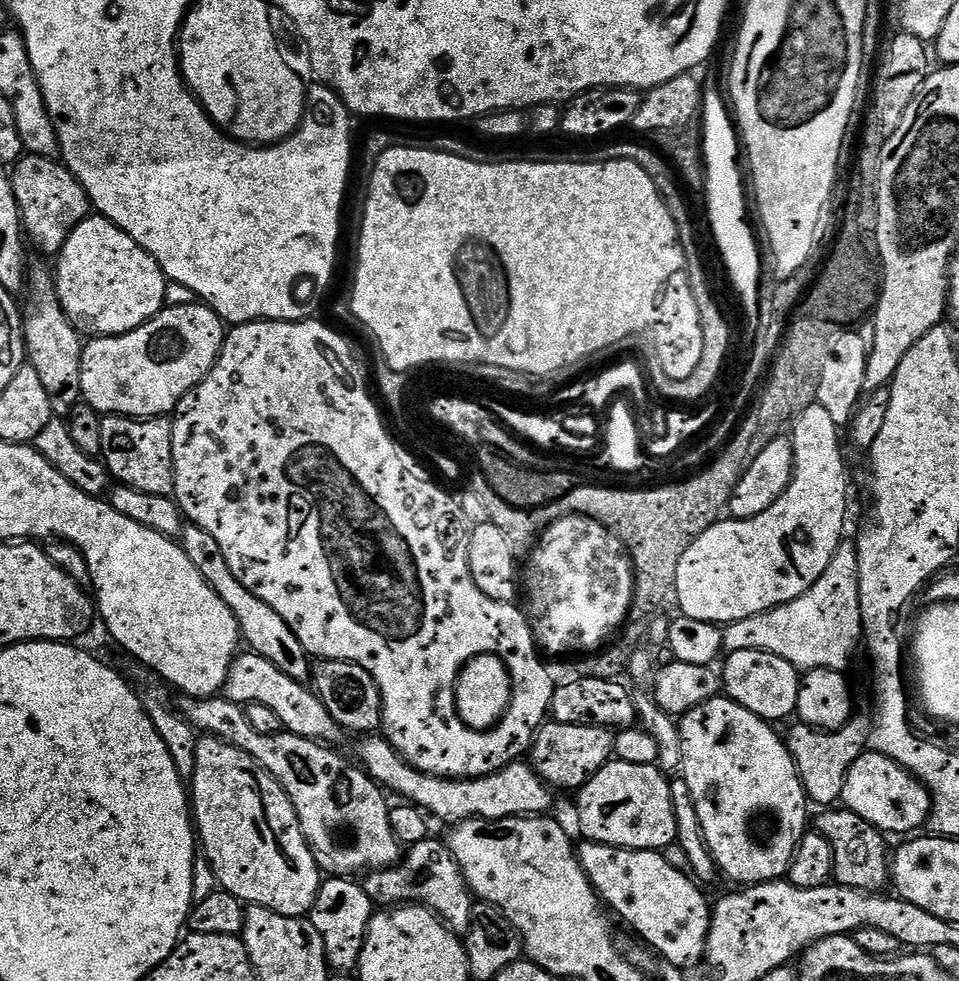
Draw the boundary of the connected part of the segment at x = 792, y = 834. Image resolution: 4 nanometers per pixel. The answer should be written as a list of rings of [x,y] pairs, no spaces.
[[[724,694],[715,696],[712,700],[702,702],[702,706],[685,712],[683,716],[679,717],[678,727],[681,736],[680,767],[682,769],[682,777],[690,788],[690,794],[692,795],[693,802],[696,804],[698,822],[701,823],[704,841],[715,860],[717,869],[723,875],[725,872],[730,879],[737,880],[740,883],[737,885],[740,886],[751,886],[781,879],[787,873],[789,866],[792,865],[796,848],[800,845],[800,840],[804,837],[804,833],[809,827],[808,808],[810,809],[810,801],[805,793],[804,784],[800,781],[796,763],[792,755],[788,753],[787,743],[782,739],[781,733],[779,736],[772,729],[775,727],[769,721],[762,719],[758,714],[754,714],[750,710],[746,710],[736,700]]]

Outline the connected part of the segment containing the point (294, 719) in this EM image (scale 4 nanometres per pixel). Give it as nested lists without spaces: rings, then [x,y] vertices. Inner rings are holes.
[[[240,654],[233,659],[226,681],[227,699],[241,706],[270,706],[270,710],[278,714],[281,725],[287,731],[293,732],[295,736],[305,736],[308,740],[319,741],[324,738],[320,736],[327,734],[328,728],[337,727],[336,719],[326,710],[324,703],[307,683],[282,674],[282,670],[278,670],[278,666],[274,666],[266,658],[255,654],[247,655]]]

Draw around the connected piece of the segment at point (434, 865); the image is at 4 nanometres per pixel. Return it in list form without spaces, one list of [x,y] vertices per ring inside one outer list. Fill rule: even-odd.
[[[429,838],[411,845],[407,852],[399,862],[379,870],[369,871],[365,875],[368,877],[363,877],[364,889],[372,899],[373,905],[399,906],[405,902],[419,901],[425,908],[432,909],[437,916],[446,921],[453,932],[467,933],[472,924],[474,897],[464,871],[460,869],[447,843],[443,839]]]

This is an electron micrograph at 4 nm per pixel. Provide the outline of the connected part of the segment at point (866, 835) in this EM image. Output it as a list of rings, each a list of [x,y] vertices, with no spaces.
[[[828,810],[818,830],[830,842],[834,853],[834,876],[839,883],[857,890],[880,890],[890,880],[890,848],[884,845],[885,833],[879,832],[862,817],[847,810]]]

